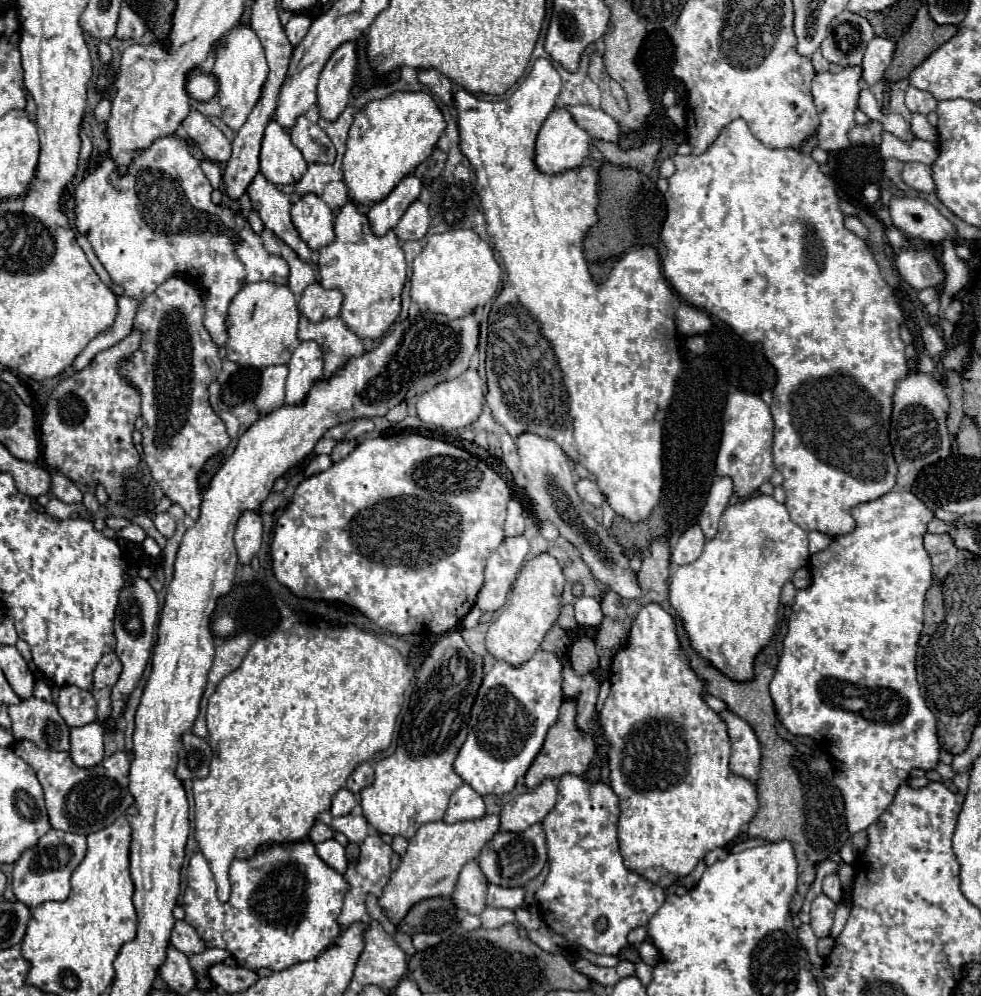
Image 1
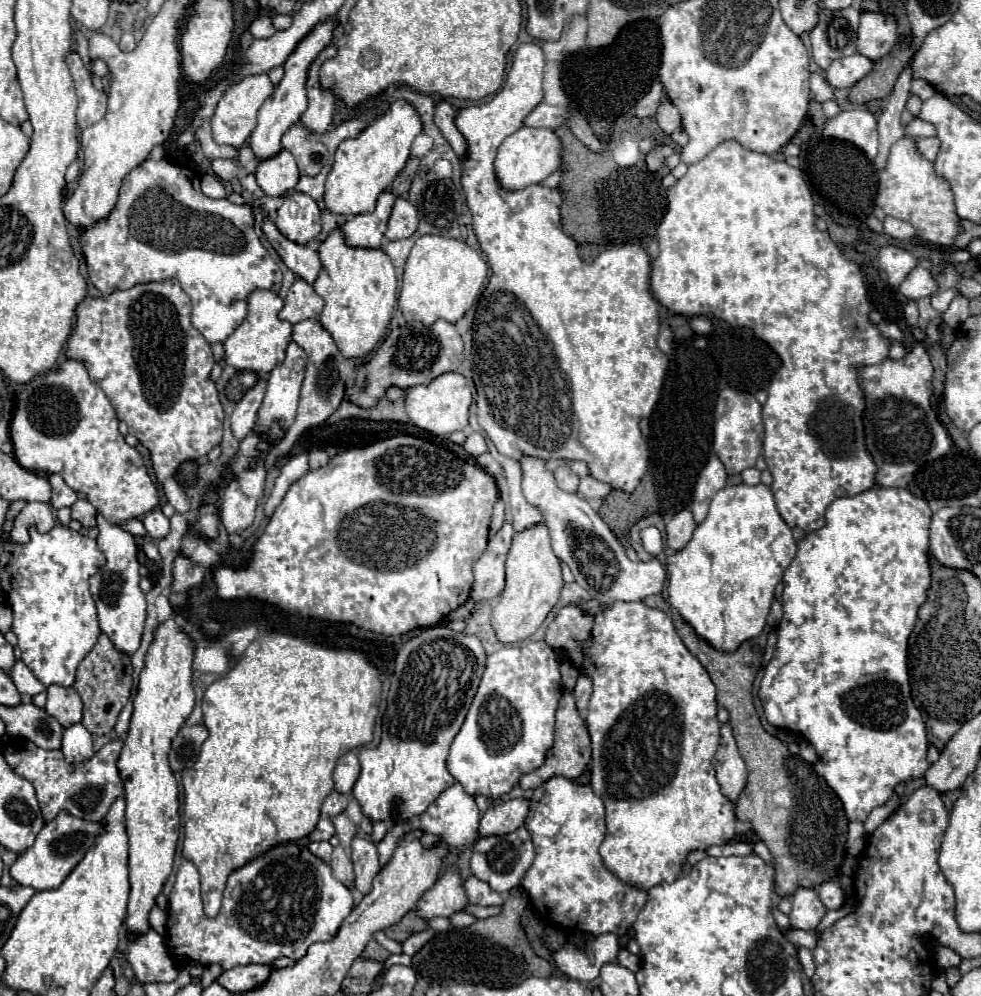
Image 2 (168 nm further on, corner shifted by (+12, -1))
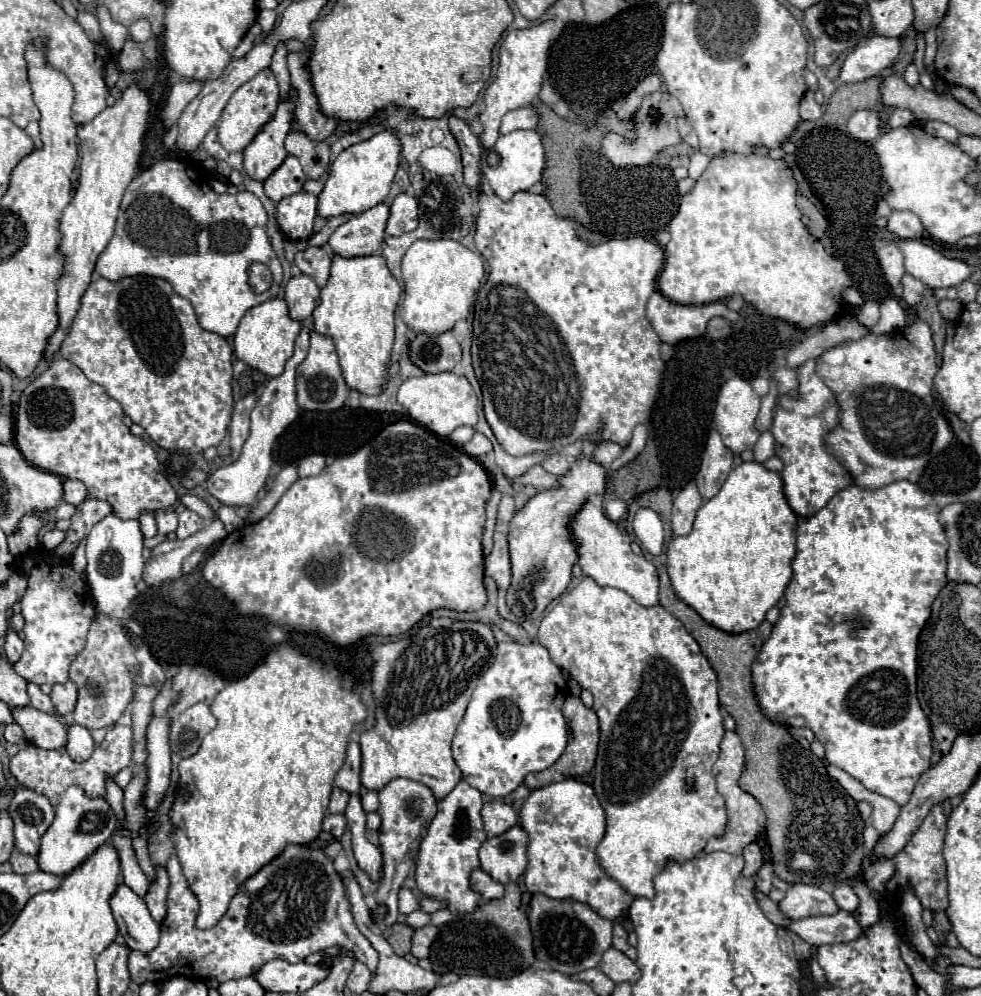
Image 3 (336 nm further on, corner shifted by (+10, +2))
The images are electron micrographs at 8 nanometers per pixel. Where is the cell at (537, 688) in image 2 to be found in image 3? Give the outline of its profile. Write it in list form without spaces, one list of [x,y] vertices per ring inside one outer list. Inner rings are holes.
[[[500,642],[494,664],[480,676],[452,742],[462,778],[482,794],[500,798],[516,790],[526,774],[552,766],[568,740],[560,710],[566,694],[566,678],[540,642]]]

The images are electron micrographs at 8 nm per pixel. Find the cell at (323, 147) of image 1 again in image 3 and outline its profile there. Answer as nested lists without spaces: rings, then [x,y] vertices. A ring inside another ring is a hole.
[[[292,130],[286,136],[286,152],[296,156],[306,178],[322,178],[330,164],[330,148],[326,142],[312,142],[304,132]]]

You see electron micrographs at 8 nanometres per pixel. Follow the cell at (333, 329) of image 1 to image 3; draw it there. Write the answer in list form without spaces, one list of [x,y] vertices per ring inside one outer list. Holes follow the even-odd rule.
[[[310,332],[310,350],[306,360],[298,366],[298,374],[296,374],[296,392],[298,392],[298,404],[304,410],[340,410],[350,394],[350,388],[342,376],[340,364],[338,364],[338,356],[336,356],[336,348],[330,336],[318,334],[318,332]]]

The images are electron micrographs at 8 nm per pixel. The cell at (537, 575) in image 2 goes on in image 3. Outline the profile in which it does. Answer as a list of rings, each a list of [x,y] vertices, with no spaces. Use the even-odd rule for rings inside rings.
[[[582,456],[574,462],[572,470],[560,478],[560,488],[536,494],[510,522],[508,544],[512,560],[512,584],[506,594],[510,612],[522,620],[536,620],[544,608],[558,598],[570,584],[572,566],[576,562],[576,546],[568,538],[568,518],[580,510],[584,500],[594,494],[602,494],[606,488],[606,468],[594,460]]]

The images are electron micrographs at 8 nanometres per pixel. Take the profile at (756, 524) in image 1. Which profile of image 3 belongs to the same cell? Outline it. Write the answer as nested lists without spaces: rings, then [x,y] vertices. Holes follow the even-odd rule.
[[[742,462],[736,466],[720,492],[704,502],[696,514],[694,528],[688,536],[676,536],[668,544],[668,576],[676,596],[700,614],[710,626],[728,634],[742,634],[762,624],[766,612],[776,606],[792,578],[790,560],[796,554],[796,514],[788,506],[782,480],[776,472],[768,472],[758,462]]]

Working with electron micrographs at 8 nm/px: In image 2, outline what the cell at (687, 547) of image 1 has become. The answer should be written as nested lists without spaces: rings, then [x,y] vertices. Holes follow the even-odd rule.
[[[684,507],[678,511],[666,525],[666,543],[672,551],[680,551],[692,537],[694,533],[694,517],[690,513],[690,507]]]

